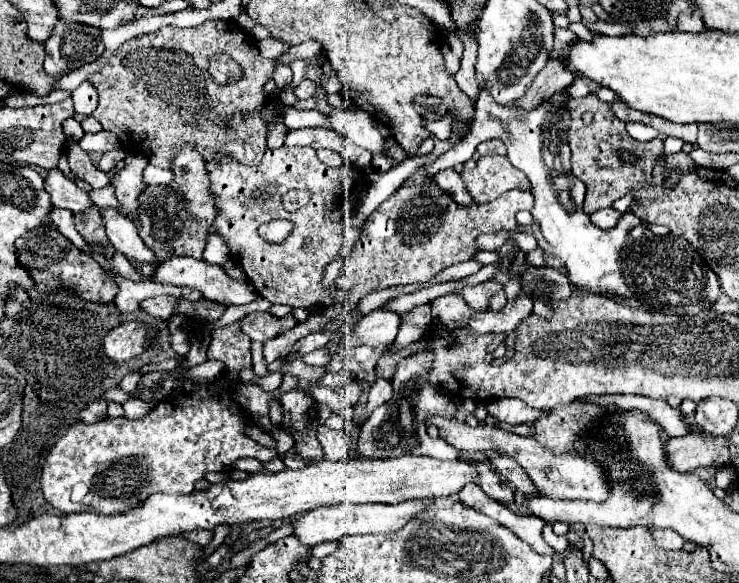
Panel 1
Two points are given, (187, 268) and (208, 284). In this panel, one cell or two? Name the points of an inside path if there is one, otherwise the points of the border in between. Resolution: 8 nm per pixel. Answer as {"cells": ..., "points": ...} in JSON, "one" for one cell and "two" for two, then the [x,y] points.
{"cells":"one","points":[[198,278]]}

